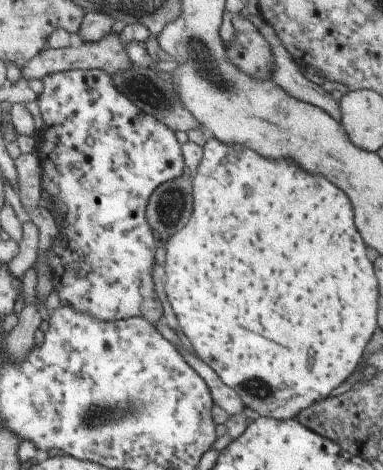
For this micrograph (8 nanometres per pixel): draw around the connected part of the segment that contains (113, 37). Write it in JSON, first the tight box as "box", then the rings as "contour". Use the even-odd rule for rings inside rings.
{"box":[18,32,133,85],"contour":[[[111,32],[98,40],[97,42],[83,43],[79,48],[65,47],[62,49],[43,49],[33,60],[27,62],[27,66],[23,66],[21,71],[21,80],[18,84],[26,85],[28,80],[42,80],[45,76],[51,76],[55,72],[73,70],[73,69],[101,69],[107,74],[119,74],[125,72],[133,66],[133,62],[128,60],[127,52],[125,52],[125,43],[122,41],[121,34]]]}

